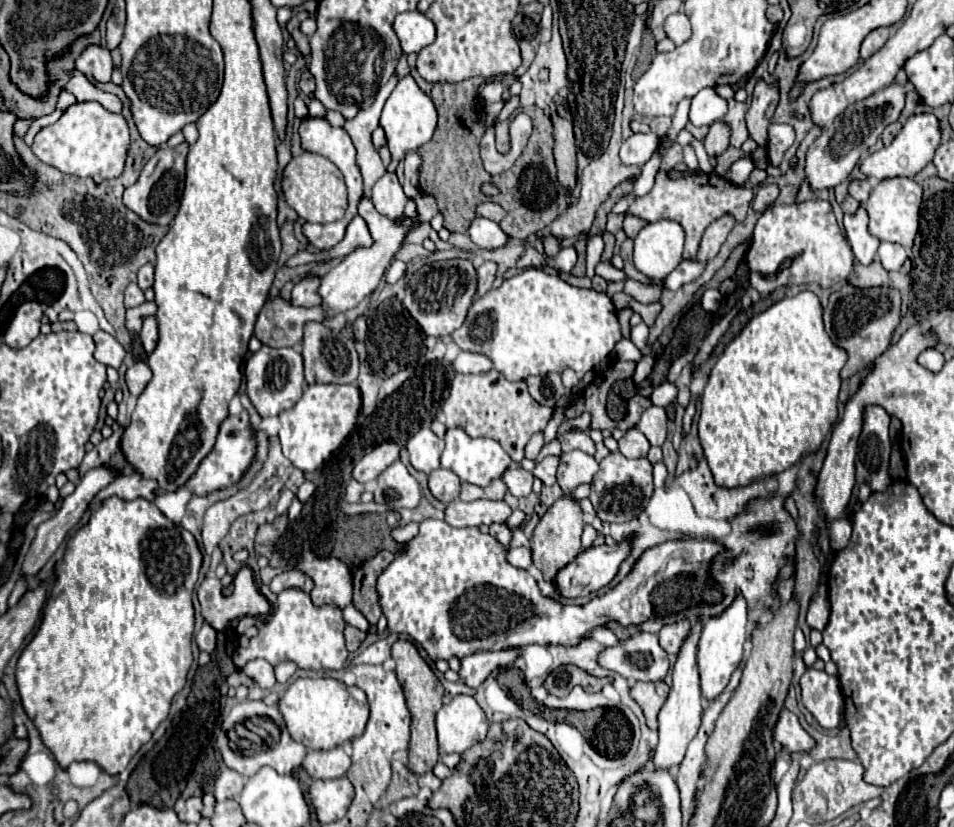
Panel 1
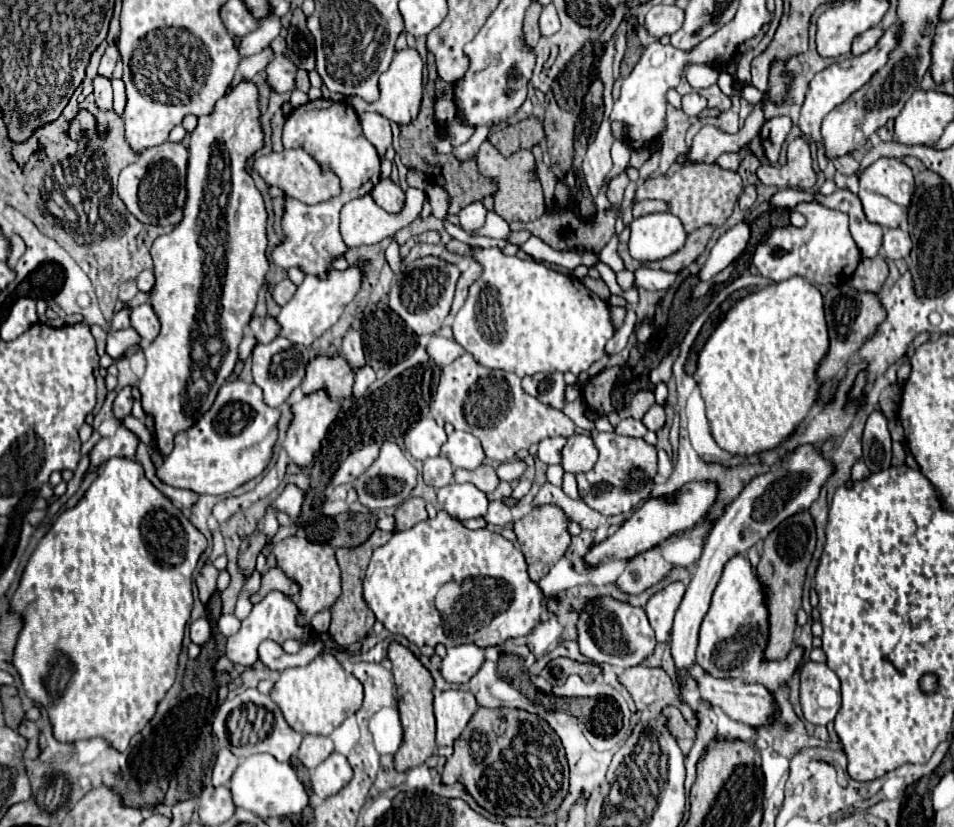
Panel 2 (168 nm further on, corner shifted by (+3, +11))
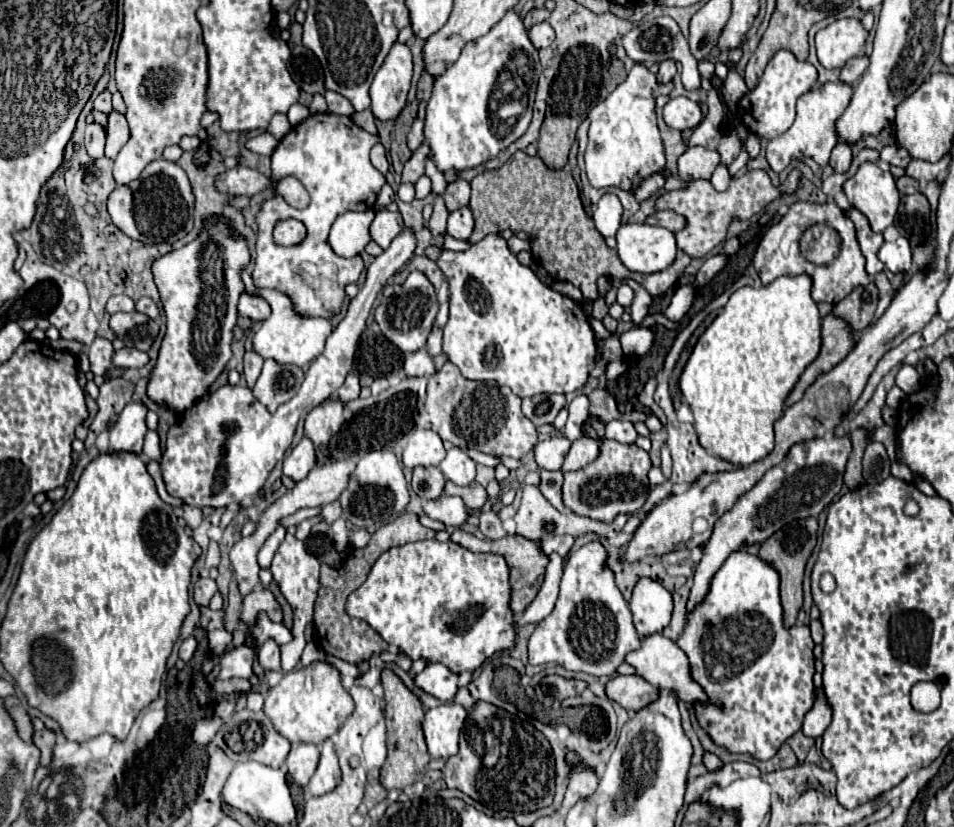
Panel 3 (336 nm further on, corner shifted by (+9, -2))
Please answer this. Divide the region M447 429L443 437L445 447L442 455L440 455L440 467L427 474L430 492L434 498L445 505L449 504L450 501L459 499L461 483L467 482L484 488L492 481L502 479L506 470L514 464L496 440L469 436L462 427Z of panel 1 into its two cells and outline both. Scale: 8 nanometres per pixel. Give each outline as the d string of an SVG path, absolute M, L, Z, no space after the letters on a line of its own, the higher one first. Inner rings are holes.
M462 427L447 429L443 437L445 447L442 455L440 455L440 467L455 472L461 483L467 482L484 488L492 481L502 479L506 470L514 464L496 440L487 437L469 436Z
M438 467L427 474L428 486L434 498L447 505L450 501L459 499L461 481L455 472L448 468Z

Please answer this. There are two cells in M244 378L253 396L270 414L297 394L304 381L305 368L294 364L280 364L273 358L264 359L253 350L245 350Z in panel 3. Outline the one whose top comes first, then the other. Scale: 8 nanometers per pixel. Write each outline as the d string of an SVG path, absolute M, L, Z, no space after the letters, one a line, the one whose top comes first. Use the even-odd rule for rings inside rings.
M245 350L244 355L244 378L247 380L248 387L253 387L254 382L257 381L258 374L260 374L264 358L257 353L257 351L253 350Z
M273 358L264 359L257 381L251 387L253 396L270 414L297 394L304 381L305 368L294 364L280 364Z

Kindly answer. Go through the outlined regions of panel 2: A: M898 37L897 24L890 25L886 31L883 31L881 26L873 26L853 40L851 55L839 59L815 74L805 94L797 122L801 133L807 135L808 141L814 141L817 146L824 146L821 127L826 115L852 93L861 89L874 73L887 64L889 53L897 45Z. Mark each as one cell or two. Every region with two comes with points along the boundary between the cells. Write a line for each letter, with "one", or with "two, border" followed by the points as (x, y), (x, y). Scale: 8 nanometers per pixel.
A: two, border (884, 31), (869, 50), (856, 56), (851, 55)

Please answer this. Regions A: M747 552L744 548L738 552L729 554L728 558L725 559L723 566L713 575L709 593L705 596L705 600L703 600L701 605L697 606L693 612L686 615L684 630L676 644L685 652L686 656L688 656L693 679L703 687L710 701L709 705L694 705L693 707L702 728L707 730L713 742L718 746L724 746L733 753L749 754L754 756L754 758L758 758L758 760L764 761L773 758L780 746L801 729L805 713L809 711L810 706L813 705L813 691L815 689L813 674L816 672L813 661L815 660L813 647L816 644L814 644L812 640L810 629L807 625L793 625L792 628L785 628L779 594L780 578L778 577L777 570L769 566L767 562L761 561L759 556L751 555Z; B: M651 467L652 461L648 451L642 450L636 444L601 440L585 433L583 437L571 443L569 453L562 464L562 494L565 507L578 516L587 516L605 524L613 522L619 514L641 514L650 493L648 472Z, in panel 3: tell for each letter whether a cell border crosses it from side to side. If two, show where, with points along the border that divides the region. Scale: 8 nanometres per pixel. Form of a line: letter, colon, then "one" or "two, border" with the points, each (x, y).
A: one
B: two, border (602, 440), (598, 446), (598, 453), (592, 461), (579, 469), (563, 472)

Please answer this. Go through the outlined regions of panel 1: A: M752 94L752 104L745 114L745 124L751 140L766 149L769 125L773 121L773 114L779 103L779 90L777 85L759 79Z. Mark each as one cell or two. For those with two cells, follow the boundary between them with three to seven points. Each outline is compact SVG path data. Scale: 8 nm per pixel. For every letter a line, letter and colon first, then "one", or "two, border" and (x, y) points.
A: one

